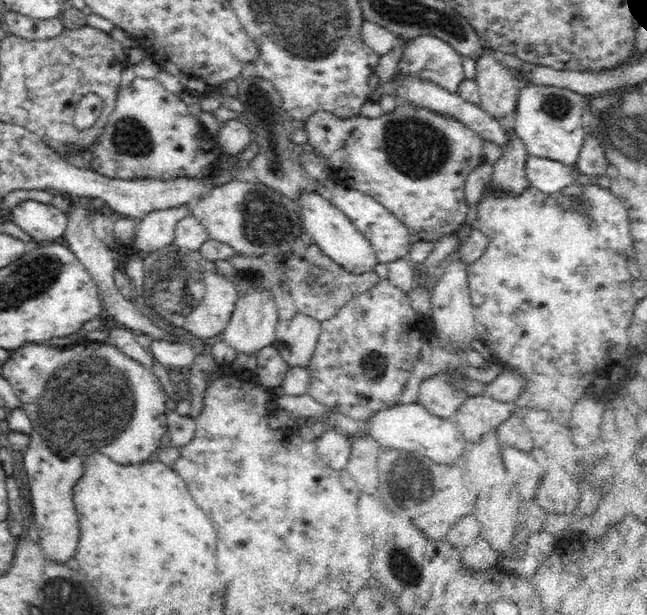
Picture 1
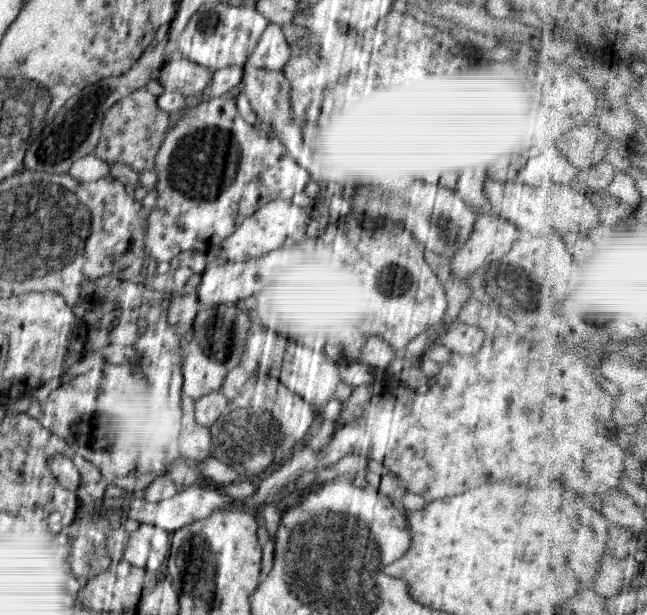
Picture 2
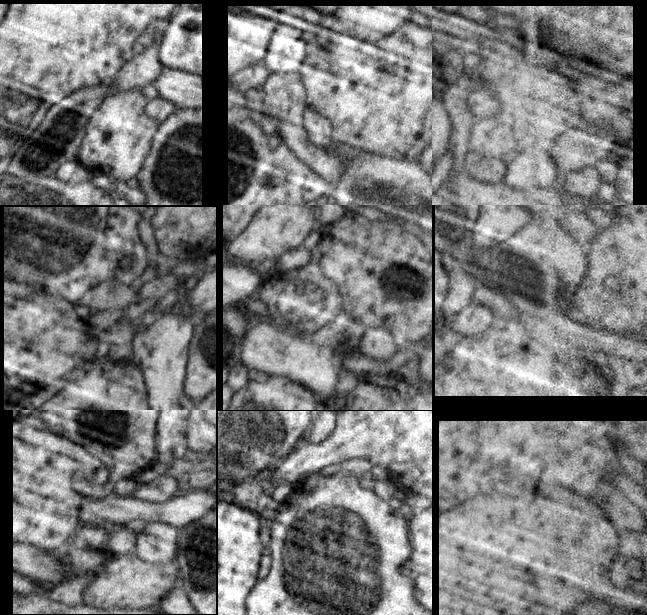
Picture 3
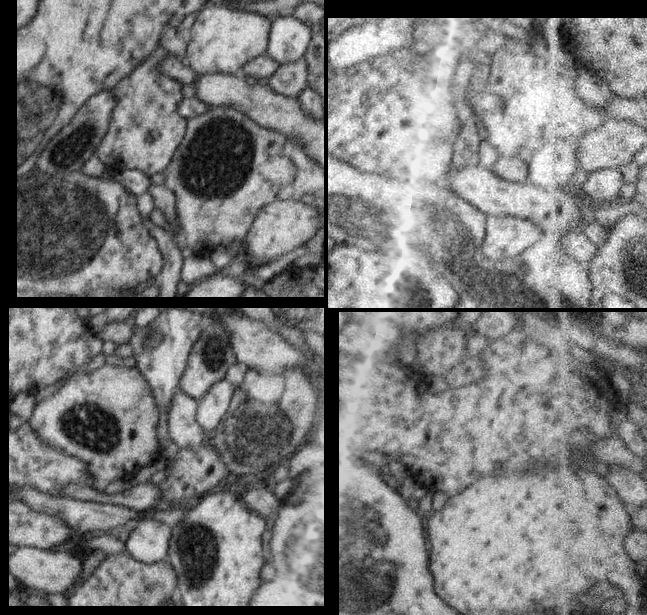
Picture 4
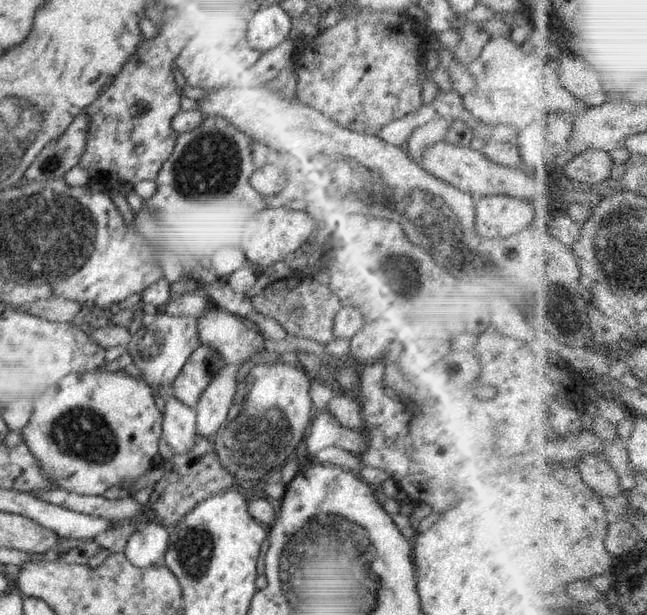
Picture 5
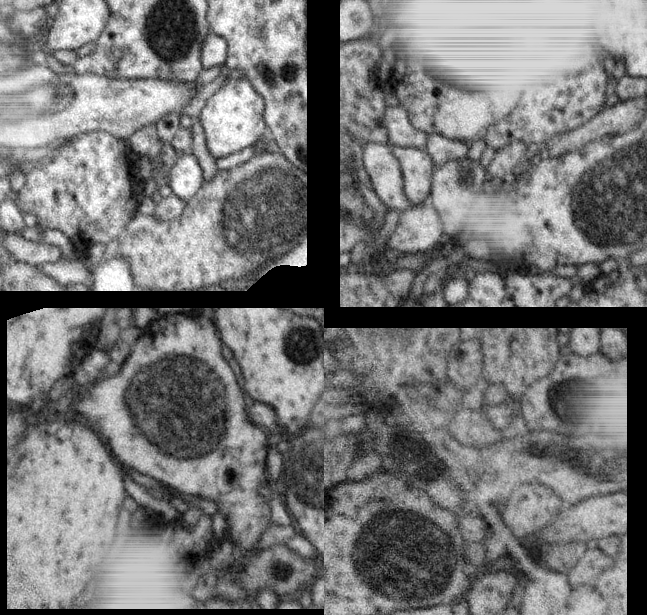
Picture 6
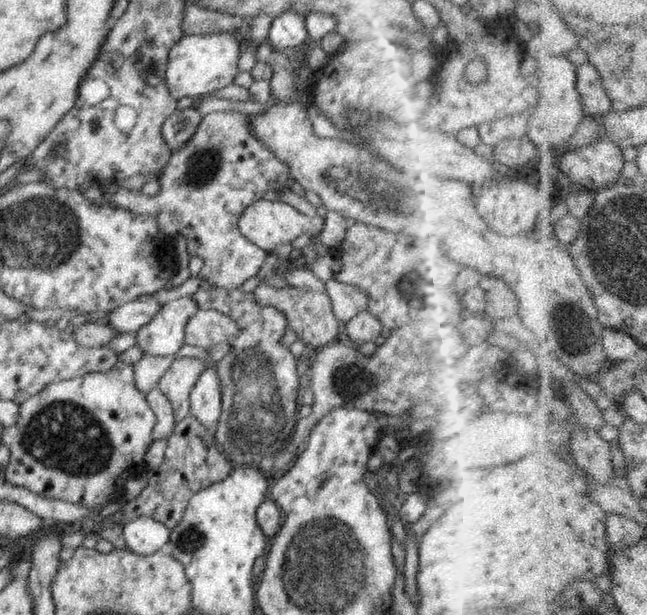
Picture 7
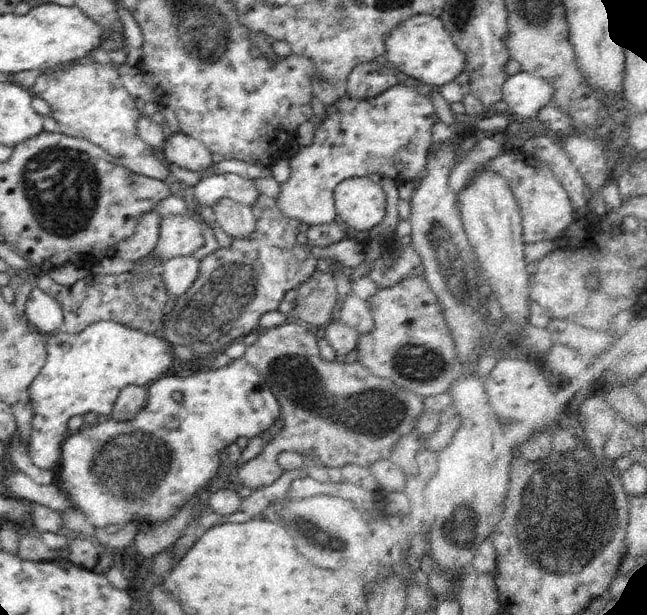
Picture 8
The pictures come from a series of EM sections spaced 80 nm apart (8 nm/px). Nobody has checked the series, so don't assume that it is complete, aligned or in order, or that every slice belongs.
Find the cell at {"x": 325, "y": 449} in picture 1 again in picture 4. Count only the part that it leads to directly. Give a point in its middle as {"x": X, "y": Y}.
{"x": 498, "y": 322}

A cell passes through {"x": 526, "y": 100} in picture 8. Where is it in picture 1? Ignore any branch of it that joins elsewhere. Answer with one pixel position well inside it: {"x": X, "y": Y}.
{"x": 549, "y": 177}

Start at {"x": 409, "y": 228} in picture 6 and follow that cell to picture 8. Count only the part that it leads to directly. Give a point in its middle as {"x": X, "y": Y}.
{"x": 236, "y": 221}

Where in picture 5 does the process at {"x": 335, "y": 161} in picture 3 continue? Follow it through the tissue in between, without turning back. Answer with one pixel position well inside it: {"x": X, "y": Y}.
{"x": 267, "y": 69}

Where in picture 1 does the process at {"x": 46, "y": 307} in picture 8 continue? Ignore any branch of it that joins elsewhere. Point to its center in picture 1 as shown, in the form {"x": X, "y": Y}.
{"x": 45, "y": 225}

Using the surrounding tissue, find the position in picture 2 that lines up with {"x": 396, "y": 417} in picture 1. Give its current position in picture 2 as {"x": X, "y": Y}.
{"x": 451, "y": 276}

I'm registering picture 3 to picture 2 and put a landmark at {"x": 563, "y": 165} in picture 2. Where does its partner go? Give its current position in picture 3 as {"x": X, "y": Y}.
{"x": 548, "y": 171}

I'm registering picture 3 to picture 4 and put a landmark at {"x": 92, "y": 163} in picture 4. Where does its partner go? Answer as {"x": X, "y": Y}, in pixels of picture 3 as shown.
{"x": 64, "y": 167}

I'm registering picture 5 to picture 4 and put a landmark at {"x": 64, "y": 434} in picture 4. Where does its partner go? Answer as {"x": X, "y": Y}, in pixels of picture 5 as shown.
{"x": 63, "y": 442}

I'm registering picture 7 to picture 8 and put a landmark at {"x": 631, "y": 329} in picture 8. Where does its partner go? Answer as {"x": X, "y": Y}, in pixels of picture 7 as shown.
{"x": 536, "y": 78}

